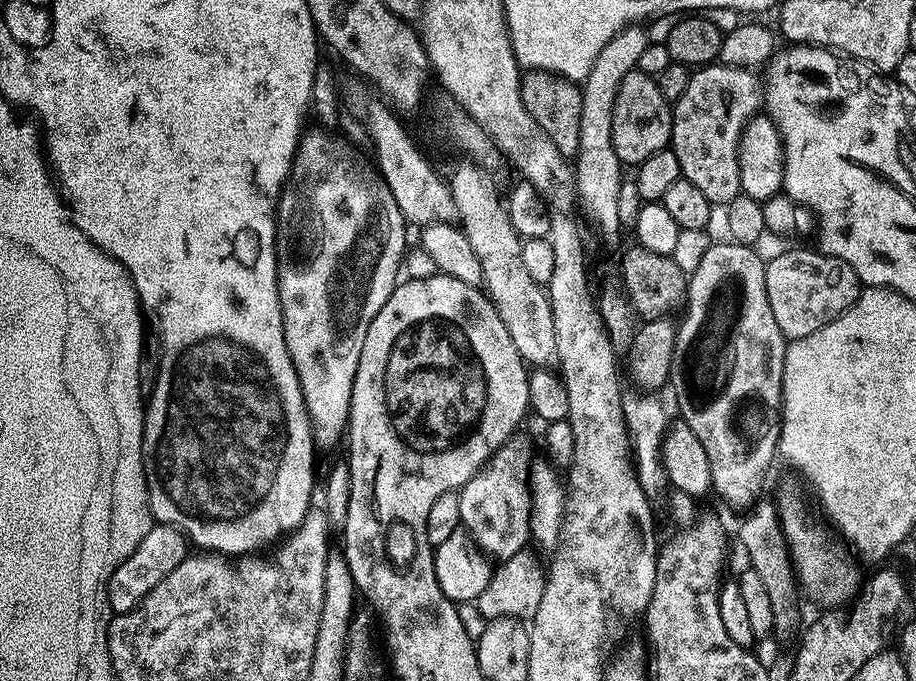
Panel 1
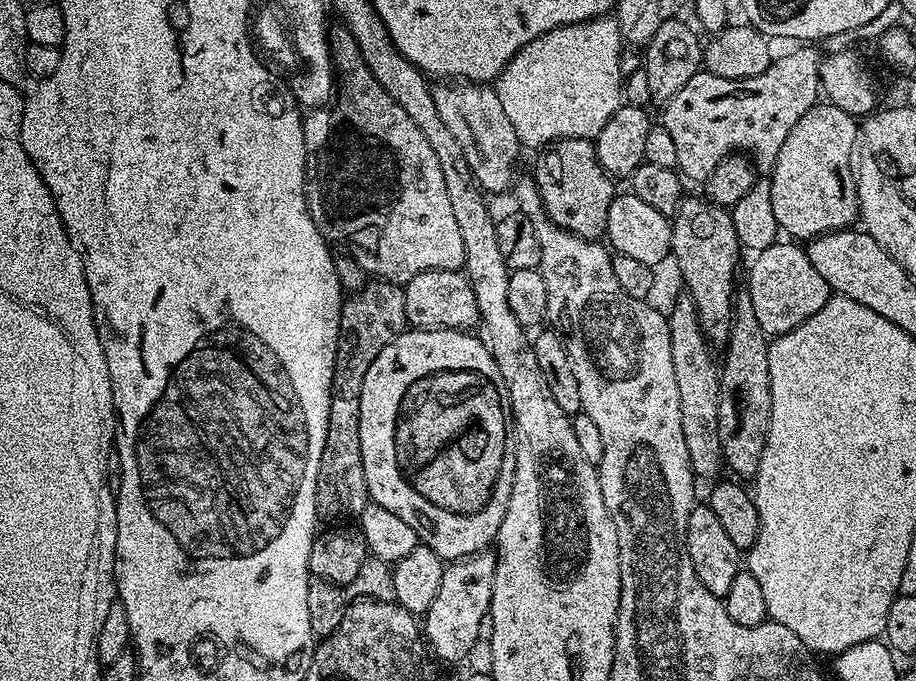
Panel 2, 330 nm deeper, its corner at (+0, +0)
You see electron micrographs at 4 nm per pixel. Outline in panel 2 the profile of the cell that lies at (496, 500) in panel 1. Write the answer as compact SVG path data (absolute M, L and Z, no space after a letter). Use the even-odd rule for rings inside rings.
M488 550L453 560L445 567L442 586L438 586L438 594L434 602L430 602L422 620L427 647L434 653L437 661L445 660L448 664L456 664L460 660L461 663L474 642L479 640L482 618L489 615L492 606L495 577L496 557Z

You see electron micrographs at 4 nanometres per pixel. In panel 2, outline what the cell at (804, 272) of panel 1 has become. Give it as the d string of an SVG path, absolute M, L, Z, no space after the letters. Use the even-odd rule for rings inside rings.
M777 242L771 244L766 250L755 253L753 260L756 261L753 262L752 269L748 272L746 291L750 294L750 302L754 302L754 314L758 317L758 326L762 326L765 336L769 338L786 334L802 322L806 322L806 318L810 318L810 314L818 314L818 310L822 310L822 306L826 306L830 295L826 278L822 278L822 274L818 274L818 270L814 270L807 251L799 243L787 243Z

